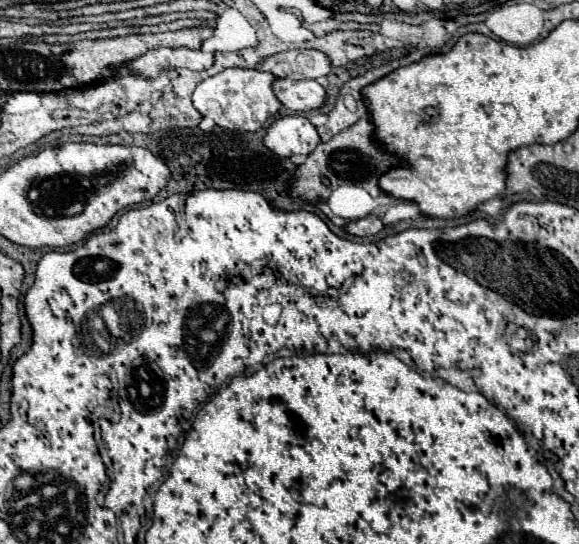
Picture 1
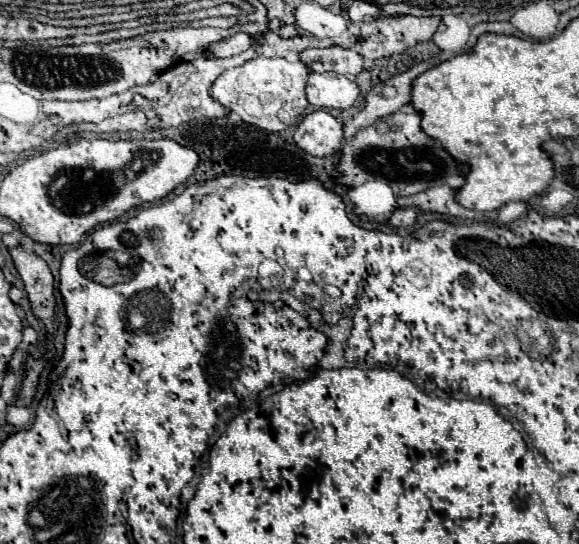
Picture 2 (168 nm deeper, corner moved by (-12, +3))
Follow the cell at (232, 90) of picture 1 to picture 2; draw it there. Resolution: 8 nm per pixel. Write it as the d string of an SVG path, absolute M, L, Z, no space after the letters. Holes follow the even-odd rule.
M258 56L244 62L238 68L226 70L212 86L212 96L228 110L242 116L244 122L260 126L270 132L282 132L284 128L298 122L298 118L308 108L306 82L310 68L302 62L290 62L286 58L266 58Z

